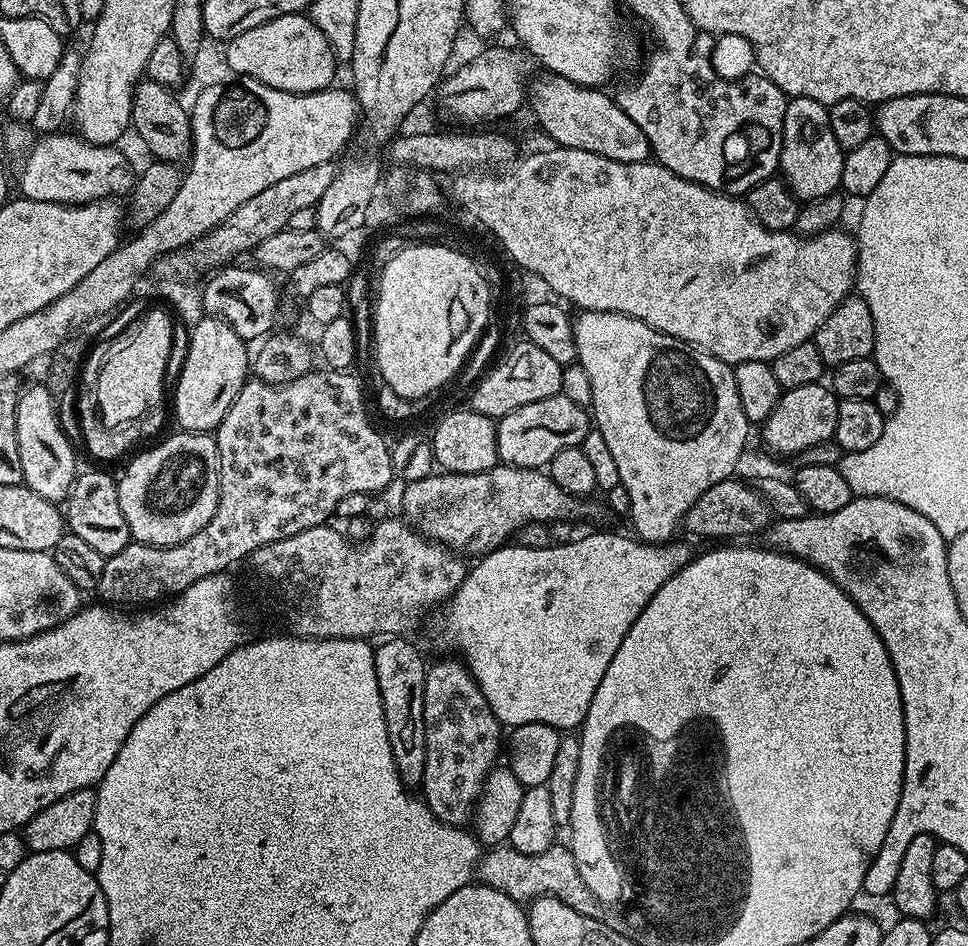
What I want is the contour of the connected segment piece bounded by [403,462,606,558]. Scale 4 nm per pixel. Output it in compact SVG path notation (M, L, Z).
M503 462L497 464L495 468L482 470L478 474L457 472L433 474L407 485L403 490L405 491L405 514L403 515L407 523L413 525L427 540L434 540L457 554L463 554L465 557L472 556L471 558L486 556L495 548L505 547L519 529L528 523L548 524L553 522L552 520L568 520L575 512L580 516L589 516L592 520L600 520L606 516L605 509L601 505L600 509L598 505L591 504L593 502L591 499L577 499L566 494L562 486L558 486L549 478L547 471L539 468L514 468L511 464Z

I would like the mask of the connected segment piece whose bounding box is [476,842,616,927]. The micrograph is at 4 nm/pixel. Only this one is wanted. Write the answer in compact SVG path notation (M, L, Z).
M560 842L553 844L550 850L544 851L542 855L522 854L520 851L514 851L510 846L495 847L487 851L477 865L479 881L498 889L499 892L506 893L510 899L521 904L542 896L554 896L559 901L566 902L566 906L570 906L578 914L585 914L588 918L602 922L603 925L615 927L615 905L602 903L591 893L582 879L582 874L578 871L571 849L562 844Z

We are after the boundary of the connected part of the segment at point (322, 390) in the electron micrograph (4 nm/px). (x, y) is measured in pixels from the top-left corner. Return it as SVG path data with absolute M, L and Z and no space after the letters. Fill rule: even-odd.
M313 370L306 373L302 378L290 381L289 384L267 384L264 380L249 378L245 380L242 390L238 390L238 398L230 406L226 418L214 429L216 445L218 446L218 458L220 459L220 493L218 494L218 510L214 510L214 518L198 534L191 536L186 542L175 544L169 548L155 548L152 544L137 544L129 542L118 554L107 557L102 566L102 578L98 578L98 586L94 589L95 595L105 605L108 606L148 606L151 600L163 601L165 598L175 598L180 593L185 592L194 582L200 578L213 576L219 572L227 573L231 564L236 564L239 560L247 561L252 553L257 552L262 546L270 542L278 542L282 538L290 538L294 534L302 534L302 530L319 528L329 523L328 519L336 516L336 507L342 498L350 494L362 494L367 492L375 494L380 492L388 483L393 483L392 475L392 453L389 441L384 441L380 437L378 429L372 425L372 420L368 417L368 412L364 409L364 392L360 389L360 384L348 370Z

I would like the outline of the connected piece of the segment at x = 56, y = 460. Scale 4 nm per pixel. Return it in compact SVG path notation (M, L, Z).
M43 383L36 384L33 388L25 387L21 391L16 407L16 437L18 458L22 462L24 475L23 483L27 484L30 490L34 490L34 494L42 494L42 498L53 502L67 501L78 475L77 449L60 429L56 404Z

